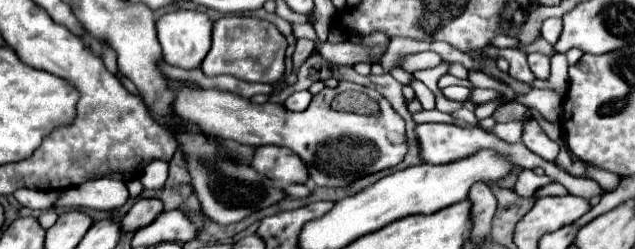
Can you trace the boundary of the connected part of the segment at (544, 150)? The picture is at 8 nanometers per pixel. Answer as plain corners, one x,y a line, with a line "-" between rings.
530,119
524,123
524,133
522,133
522,143
536,155
540,155
546,161
554,161
558,157
560,145
552,141
544,129
538,125
536,119

